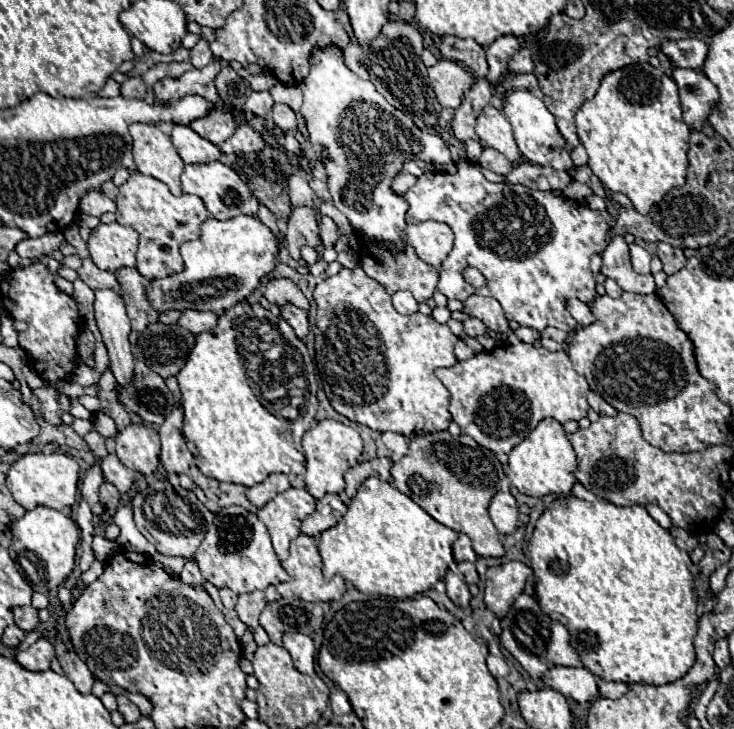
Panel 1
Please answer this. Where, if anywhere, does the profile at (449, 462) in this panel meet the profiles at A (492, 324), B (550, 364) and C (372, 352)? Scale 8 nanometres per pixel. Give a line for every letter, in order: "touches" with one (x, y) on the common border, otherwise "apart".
A: apart
B: touches (478, 443)
C: touches (427, 432)

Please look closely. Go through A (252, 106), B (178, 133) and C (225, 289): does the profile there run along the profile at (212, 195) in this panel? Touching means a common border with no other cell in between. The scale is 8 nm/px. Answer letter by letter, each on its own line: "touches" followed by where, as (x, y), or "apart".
A: apart
B: touches (202, 163)
C: touches (233, 217)

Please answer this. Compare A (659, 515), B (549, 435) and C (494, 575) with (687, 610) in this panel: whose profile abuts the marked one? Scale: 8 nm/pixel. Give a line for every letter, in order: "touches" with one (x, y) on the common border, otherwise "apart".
A: touches (654, 519)
B: touches (561, 494)
C: touches (531, 568)

